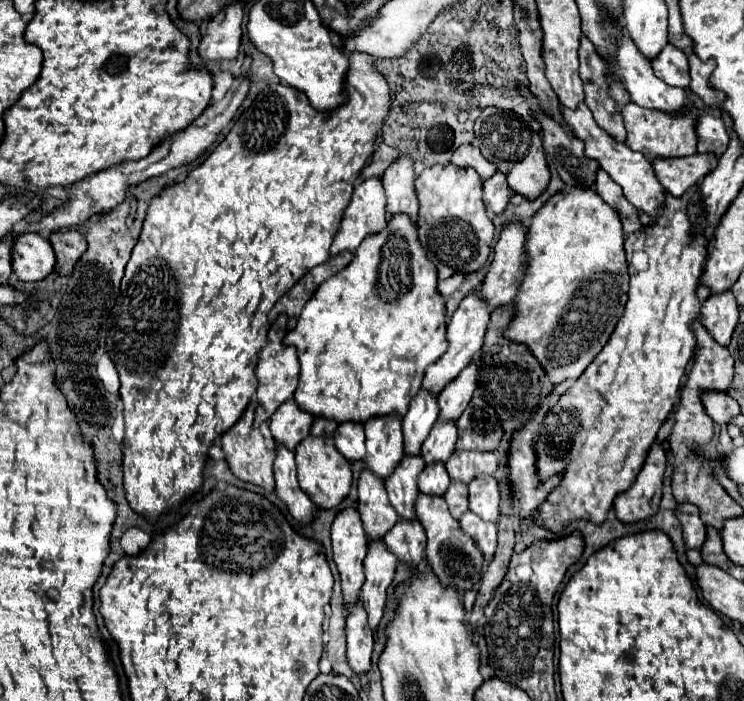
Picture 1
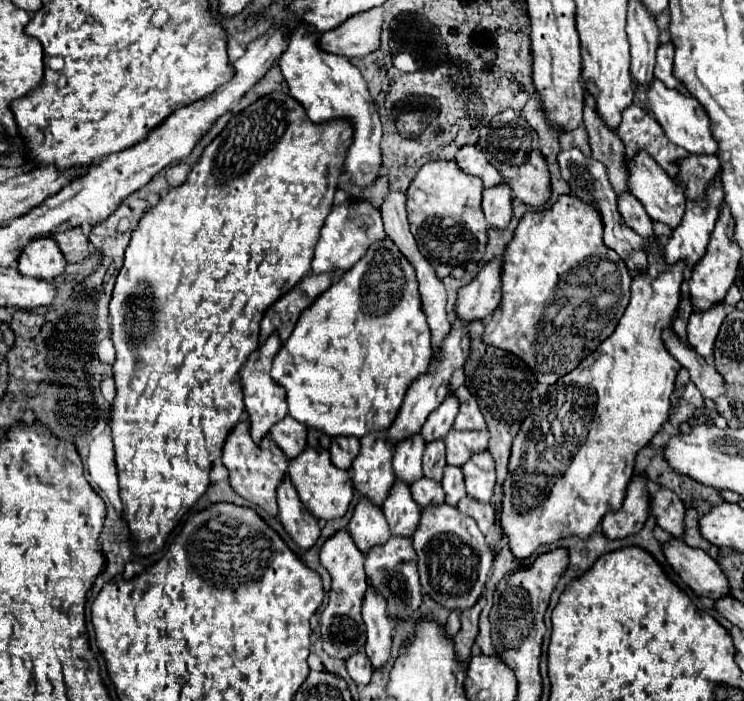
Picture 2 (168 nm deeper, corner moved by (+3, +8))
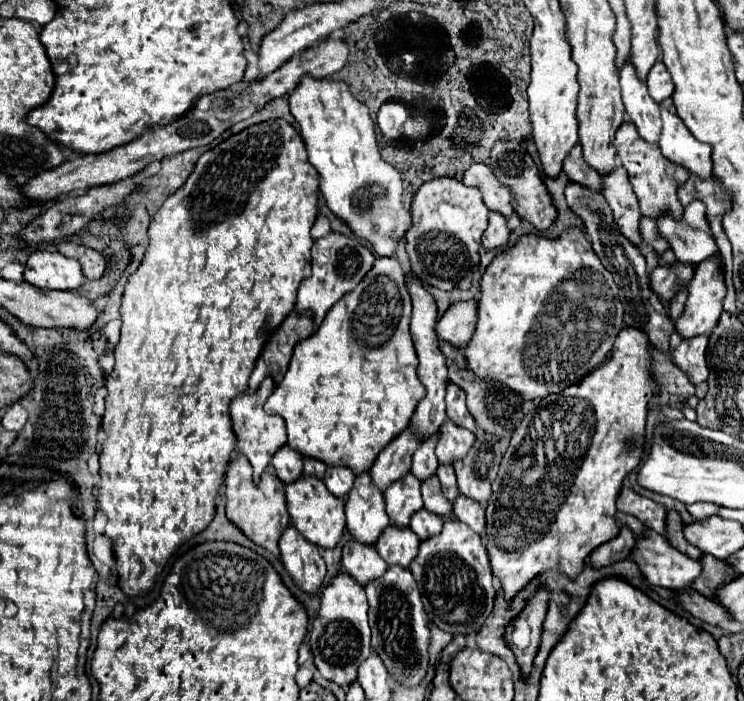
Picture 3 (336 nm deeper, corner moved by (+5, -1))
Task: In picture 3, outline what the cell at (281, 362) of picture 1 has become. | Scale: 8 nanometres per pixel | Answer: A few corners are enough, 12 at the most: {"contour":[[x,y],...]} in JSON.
{"contour":[[271,377],[229,409],[235,453],[249,459],[259,483],[287,443],[284,420],[267,415]]}

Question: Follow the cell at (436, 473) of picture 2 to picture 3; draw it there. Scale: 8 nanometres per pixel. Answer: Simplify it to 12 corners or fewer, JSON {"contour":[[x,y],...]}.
{"contour":[[437,475],[421,483],[425,509],[451,519],[451,503],[443,497]]}

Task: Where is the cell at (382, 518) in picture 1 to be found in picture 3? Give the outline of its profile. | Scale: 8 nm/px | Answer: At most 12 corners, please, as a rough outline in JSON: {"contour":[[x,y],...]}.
{"contour":[[351,539],[341,569],[361,587],[387,571],[373,545]]}

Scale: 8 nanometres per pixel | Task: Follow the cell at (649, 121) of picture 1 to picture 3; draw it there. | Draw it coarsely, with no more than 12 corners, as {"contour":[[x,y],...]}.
{"contour":[[623,123],[615,149],[651,219],[683,215],[689,177]]}

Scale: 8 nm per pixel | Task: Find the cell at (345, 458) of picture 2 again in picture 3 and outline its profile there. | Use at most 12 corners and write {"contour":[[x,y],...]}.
{"contour":[[329,467],[323,479],[339,499],[347,497],[355,481],[353,471]]}

